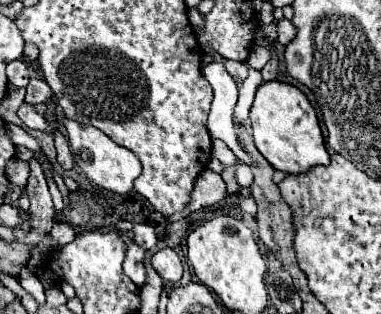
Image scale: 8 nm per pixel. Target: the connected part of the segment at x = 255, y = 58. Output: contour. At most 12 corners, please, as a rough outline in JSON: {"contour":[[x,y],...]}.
{"contour":[[271,45],[253,46],[249,66],[261,71],[271,56]]}

